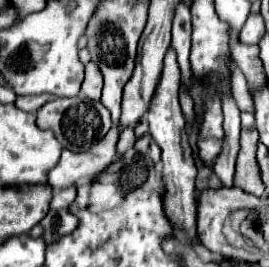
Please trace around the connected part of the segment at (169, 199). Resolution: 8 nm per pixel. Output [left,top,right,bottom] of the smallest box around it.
[148,45,196,241]

